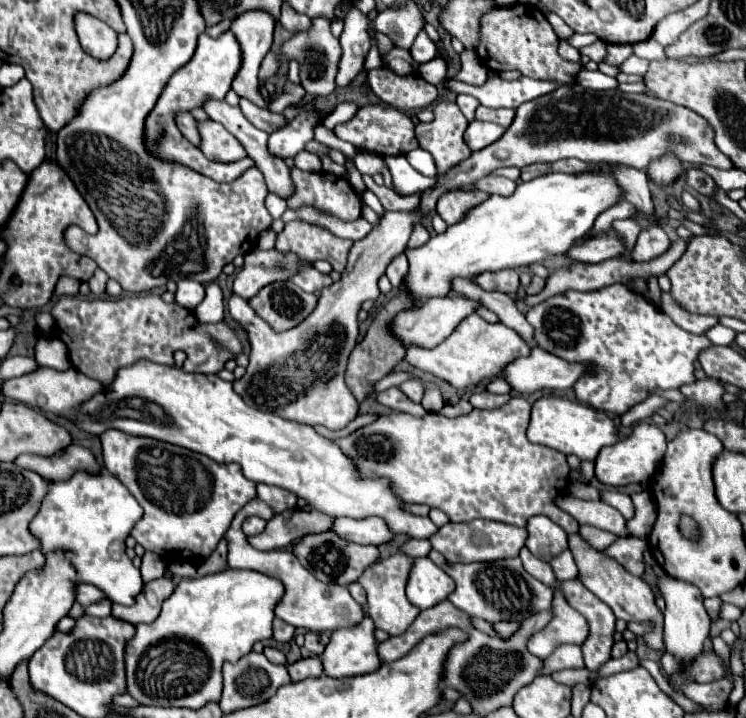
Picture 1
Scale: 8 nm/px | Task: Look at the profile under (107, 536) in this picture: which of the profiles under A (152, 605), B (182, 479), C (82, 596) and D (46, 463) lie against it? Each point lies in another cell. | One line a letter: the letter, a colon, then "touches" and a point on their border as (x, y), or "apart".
A: touches (133, 600)
B: touches (129, 493)
C: touches (94, 586)
D: touches (75, 472)

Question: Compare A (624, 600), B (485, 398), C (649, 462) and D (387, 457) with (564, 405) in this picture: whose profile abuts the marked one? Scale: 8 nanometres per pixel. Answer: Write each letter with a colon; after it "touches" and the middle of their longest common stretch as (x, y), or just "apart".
A: apart
B: apart
C: touches (606, 445)
D: touches (538, 443)

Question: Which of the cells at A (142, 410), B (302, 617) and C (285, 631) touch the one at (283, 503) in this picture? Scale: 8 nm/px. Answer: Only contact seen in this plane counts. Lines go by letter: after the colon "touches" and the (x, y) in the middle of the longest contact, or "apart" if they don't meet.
A: touches (280, 488)
B: touches (266, 504)
C: apart

